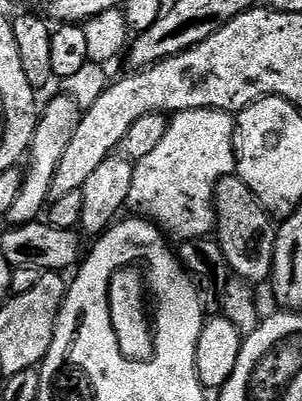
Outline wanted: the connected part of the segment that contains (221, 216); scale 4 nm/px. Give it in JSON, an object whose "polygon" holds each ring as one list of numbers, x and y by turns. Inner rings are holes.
{"polygon":[[236,175,222,177,213,192,213,206,217,212,215,239,221,244,221,250,227,259,230,270,245,283,254,283,253,281,268,282,273,275,275,239,277,238,277,225,274,218,262,207,259,199,255,199,251,187,247,187,247,183,243,183,241,178]]}

